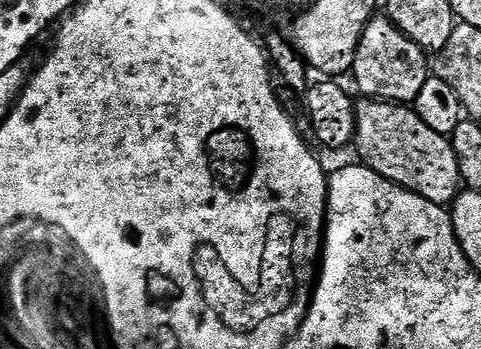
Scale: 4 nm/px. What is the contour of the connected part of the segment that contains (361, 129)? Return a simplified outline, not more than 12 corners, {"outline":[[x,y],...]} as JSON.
{"outline":[[356,101],[359,160],[451,206],[462,182],[447,137],[404,103]]}

